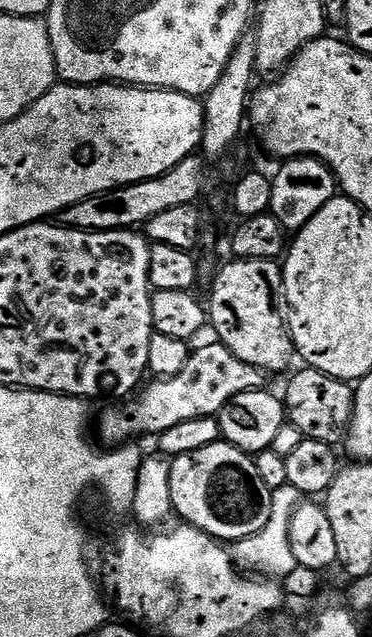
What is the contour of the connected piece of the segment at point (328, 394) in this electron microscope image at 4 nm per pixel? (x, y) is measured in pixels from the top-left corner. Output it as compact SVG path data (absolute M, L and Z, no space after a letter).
M310 367L294 373L290 374L291 382L285 396L286 420L306 440L338 446L351 428L351 417L355 414L355 389L348 382L338 381Z

